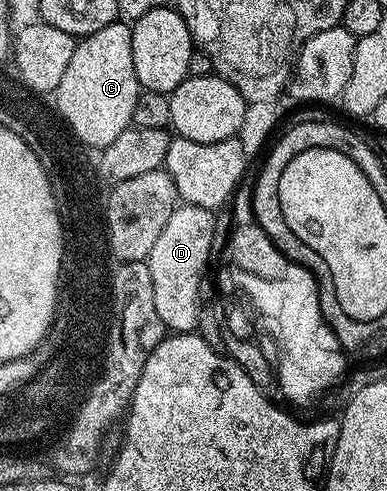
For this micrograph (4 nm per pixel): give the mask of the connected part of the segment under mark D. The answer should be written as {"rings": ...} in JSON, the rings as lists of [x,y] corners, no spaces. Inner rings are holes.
{"rings":[[[182,203],[167,218],[167,226],[151,246],[148,266],[151,290],[155,290],[155,310],[170,333],[191,332],[197,326],[199,282],[206,279],[205,267],[211,263],[211,234],[215,234],[214,213],[203,206]]]}

